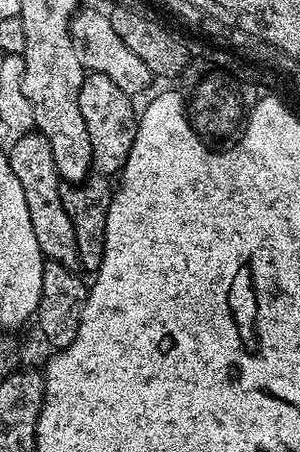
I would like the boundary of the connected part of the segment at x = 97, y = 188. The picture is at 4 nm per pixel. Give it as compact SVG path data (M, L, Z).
M90 70L86 74L83 85L79 89L79 113L83 113L83 121L87 125L87 137L91 137L91 157L93 170L88 179L80 185L65 185L61 188L61 196L66 201L73 199L113 198L114 184L109 178L116 176L125 168L127 157L131 153L131 145L135 145L137 132L138 108L133 108L134 100L123 91L111 77L101 72Z

